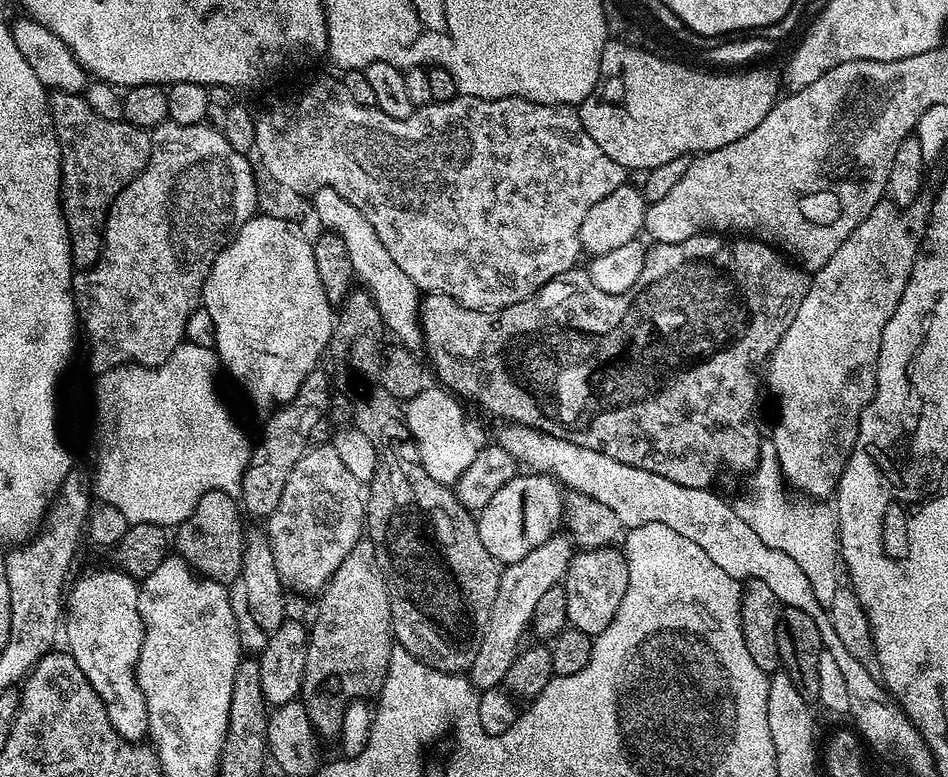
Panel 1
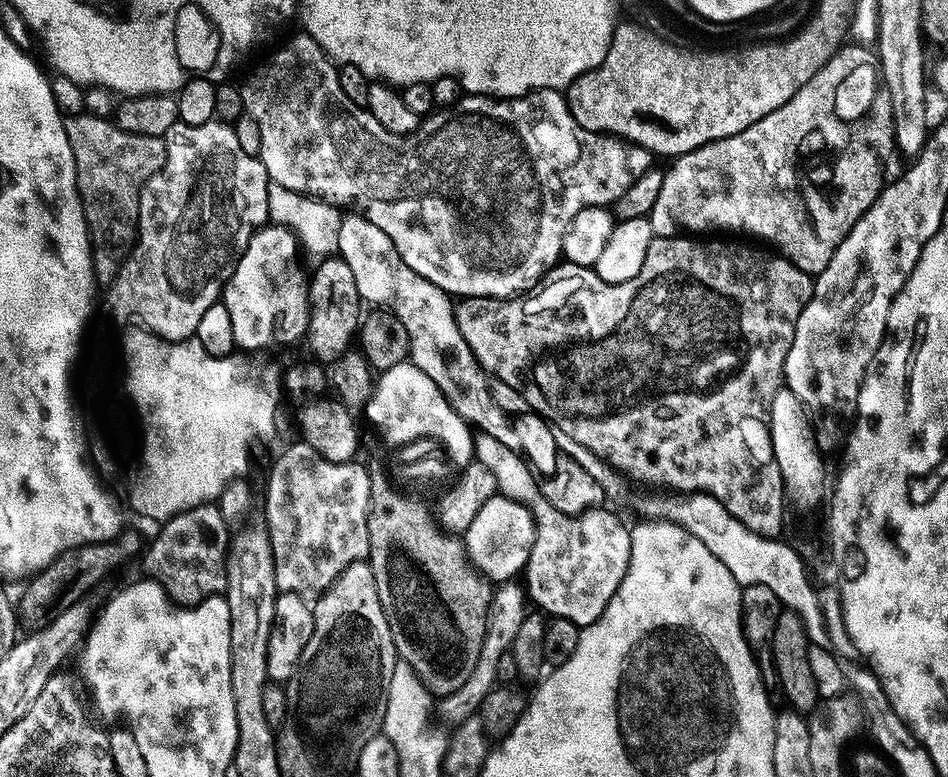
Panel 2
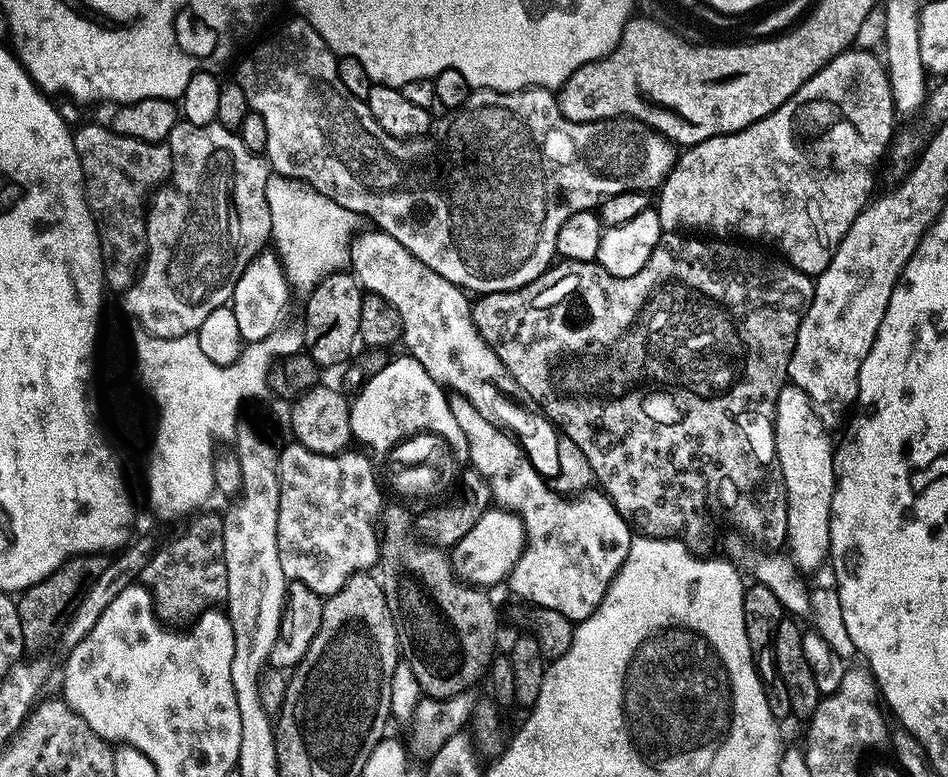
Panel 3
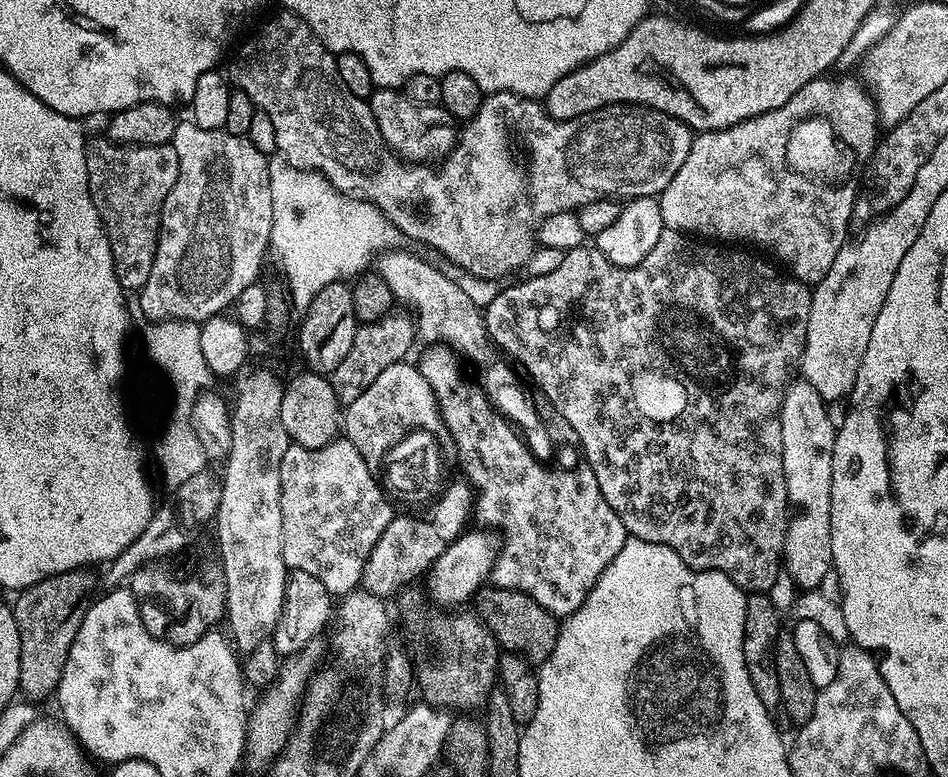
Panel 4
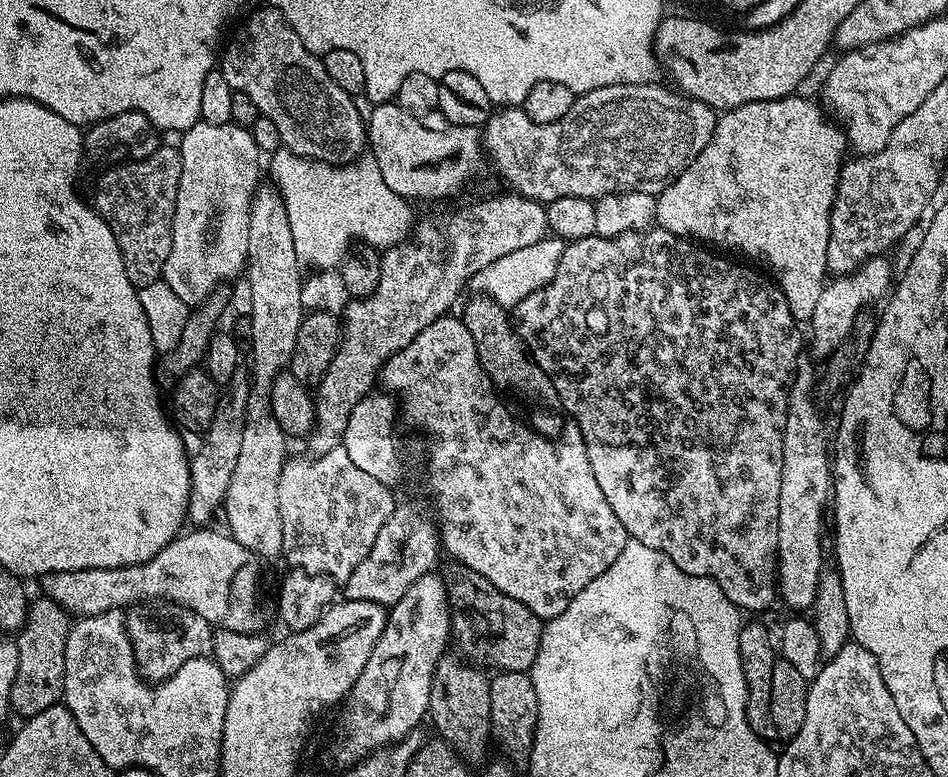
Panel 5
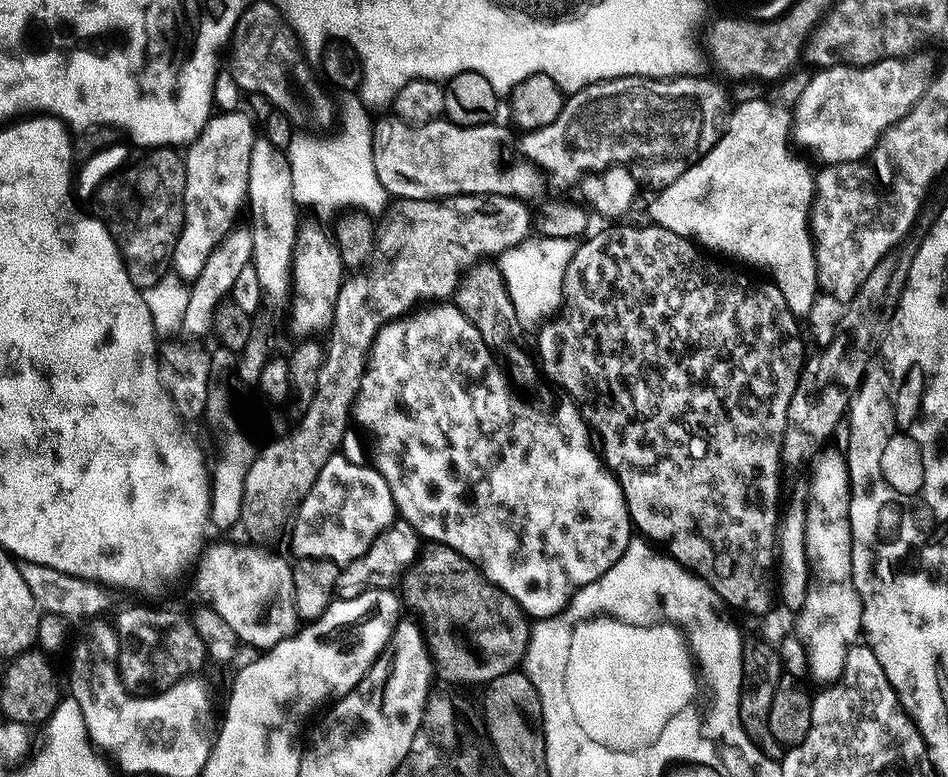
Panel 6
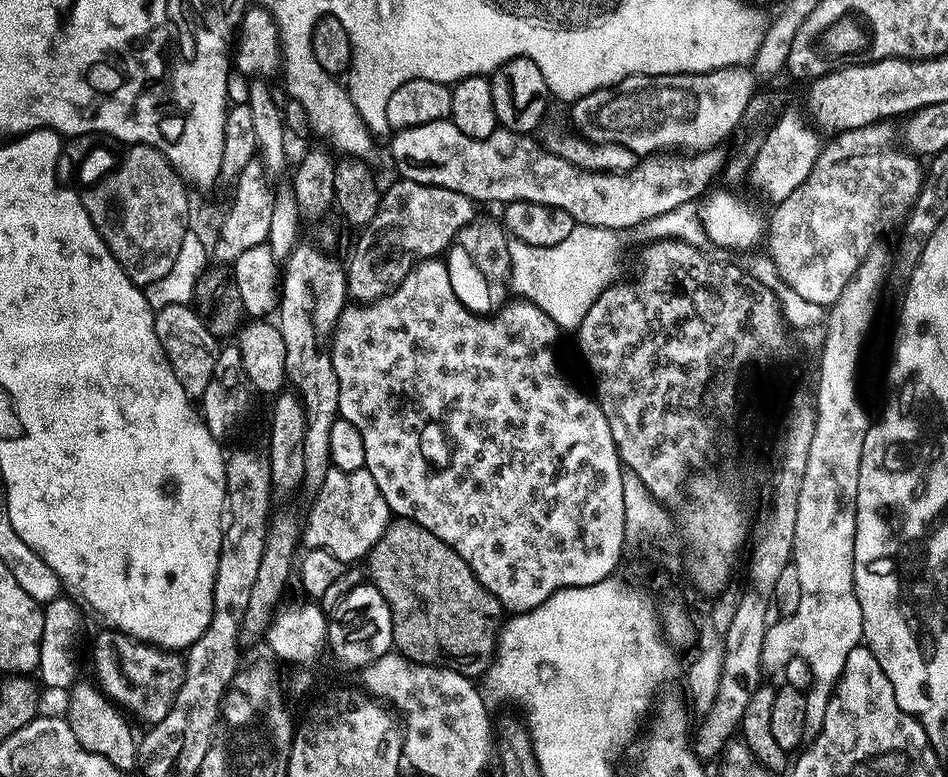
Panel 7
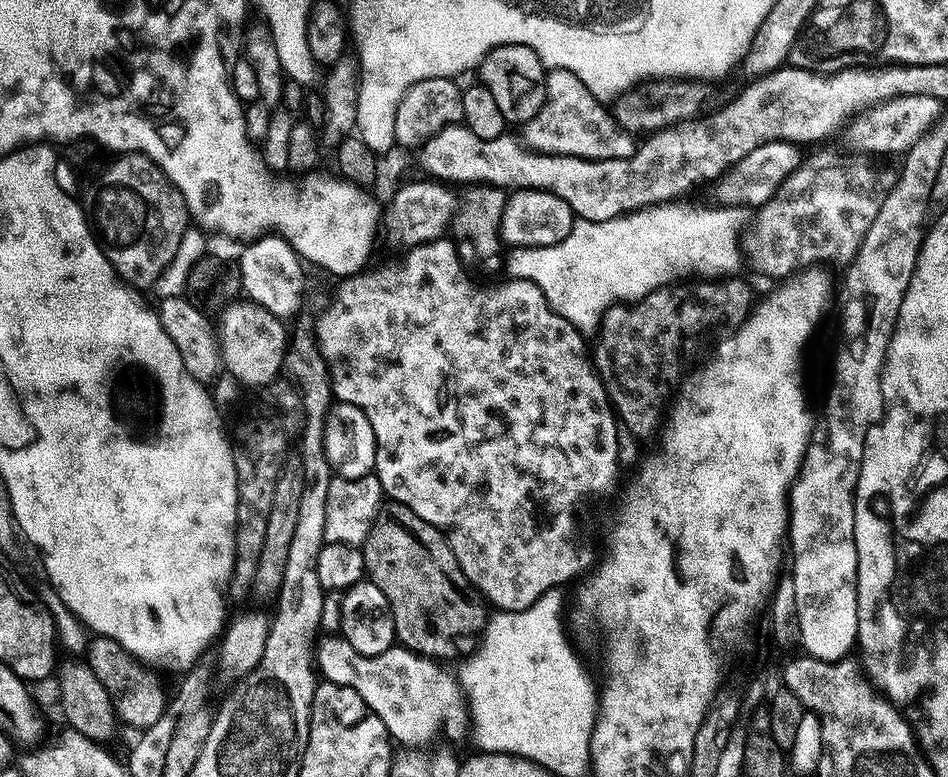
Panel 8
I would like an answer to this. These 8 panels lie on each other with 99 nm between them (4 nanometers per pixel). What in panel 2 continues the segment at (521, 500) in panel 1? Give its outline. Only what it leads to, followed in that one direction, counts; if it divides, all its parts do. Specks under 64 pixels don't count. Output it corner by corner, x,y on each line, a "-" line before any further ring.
494,495
478,510
474,522
462,534
464,549
472,565
479,568
492,582
508,582
528,567
528,559
536,541
536,522
531,509
511,500
509,496

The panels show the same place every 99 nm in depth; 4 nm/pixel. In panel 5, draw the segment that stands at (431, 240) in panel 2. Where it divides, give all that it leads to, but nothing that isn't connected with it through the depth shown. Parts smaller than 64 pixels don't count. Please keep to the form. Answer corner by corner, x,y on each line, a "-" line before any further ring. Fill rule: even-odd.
258,8
243,17
244,25
233,34
228,49
225,52
223,49
219,57
218,70
233,90
247,94
253,100
254,106
258,106
260,115
270,118
270,122
278,126
281,145
287,151
308,160
322,160
325,164
337,166
359,161
360,151
365,151
366,148
366,120
362,112
360,116
357,101
349,92
342,90
342,86
330,79
323,59
312,52
298,34
294,34
294,26
286,22
286,18
277,8
-
660,82
650,84
615,84
614,86
602,86
589,92
582,92
573,99
570,110
566,110
566,114
562,118
558,118
558,122
550,122
549,124
535,124
524,112
523,107
501,107
499,110
493,111
492,117
487,124
483,125
483,151
486,153
487,159
489,156
492,159
493,166
500,171
501,178
512,187
509,189
513,193
527,196
529,200
538,200
545,206
554,198
566,198
567,196
577,196
578,198
595,201
601,196
645,192
647,196
655,197
663,192
668,185
673,184
682,174
682,170
686,170
696,161
698,154
702,154
702,150
710,142
710,138
714,134
718,119
717,113
706,102
698,102
693,96
686,96
675,87
667,87
663,88

